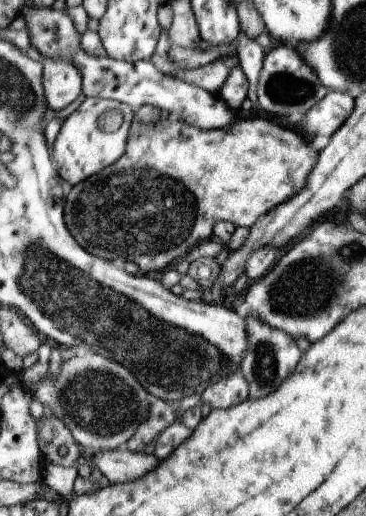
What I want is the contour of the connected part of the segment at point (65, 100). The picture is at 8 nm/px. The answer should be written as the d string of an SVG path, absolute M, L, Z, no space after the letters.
M43 57L42 67L43 93L50 111L65 109L83 93L82 73L70 61Z

